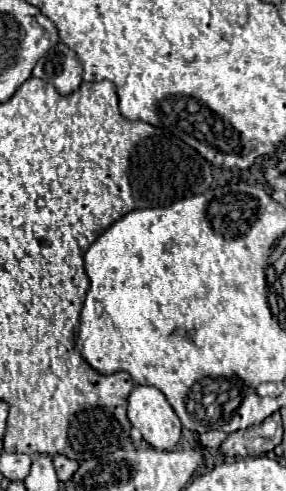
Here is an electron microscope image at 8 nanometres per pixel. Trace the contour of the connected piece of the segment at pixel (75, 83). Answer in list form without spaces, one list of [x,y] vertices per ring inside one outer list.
[[[57,43],[53,49],[49,49],[35,65],[33,75],[55,85],[55,89],[61,95],[69,95],[71,91],[77,91],[81,85],[81,73],[83,67],[67,45]]]

